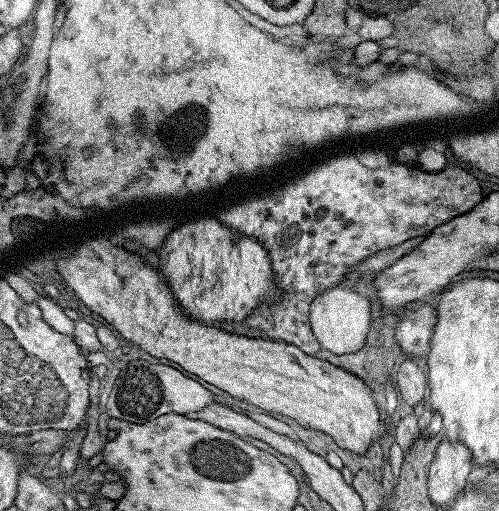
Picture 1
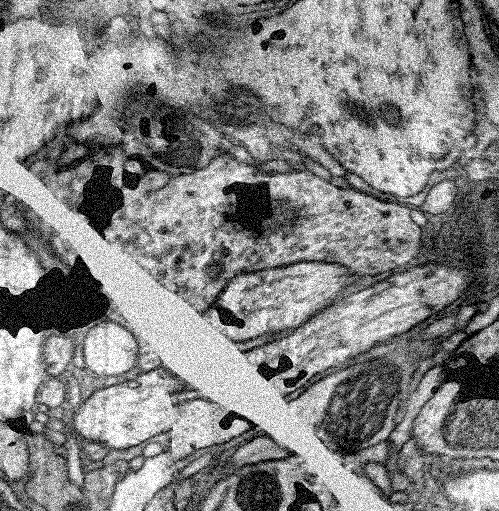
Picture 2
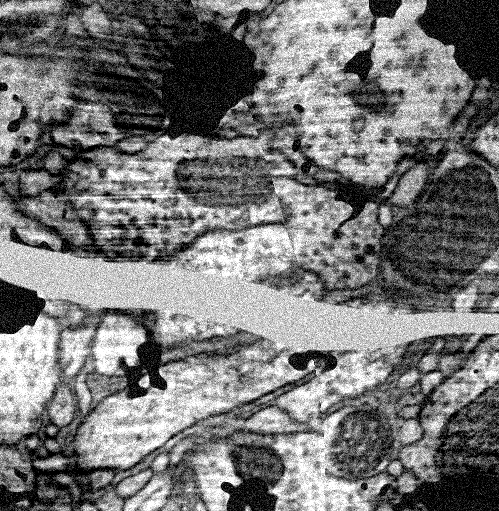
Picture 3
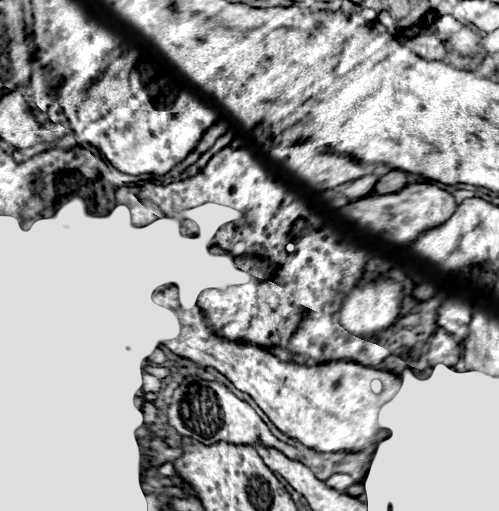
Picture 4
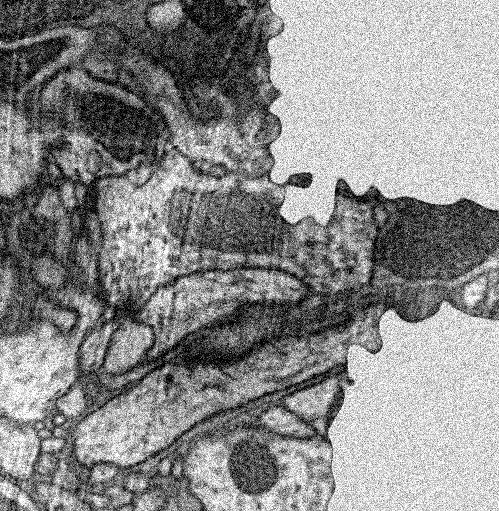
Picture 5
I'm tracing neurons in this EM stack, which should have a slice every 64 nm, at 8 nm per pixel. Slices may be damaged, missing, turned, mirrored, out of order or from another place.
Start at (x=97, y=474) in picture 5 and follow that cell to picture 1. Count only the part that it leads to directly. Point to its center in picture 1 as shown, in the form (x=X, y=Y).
(x=378, y=460)

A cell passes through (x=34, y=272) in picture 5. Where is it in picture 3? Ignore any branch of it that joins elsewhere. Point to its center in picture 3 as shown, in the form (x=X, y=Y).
(x=50, y=209)

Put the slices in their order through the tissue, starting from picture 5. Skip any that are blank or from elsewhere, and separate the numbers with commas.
5, 3, 2, 1, 4

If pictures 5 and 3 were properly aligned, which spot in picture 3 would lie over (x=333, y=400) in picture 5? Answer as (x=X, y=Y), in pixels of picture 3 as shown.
(x=339, y=433)

